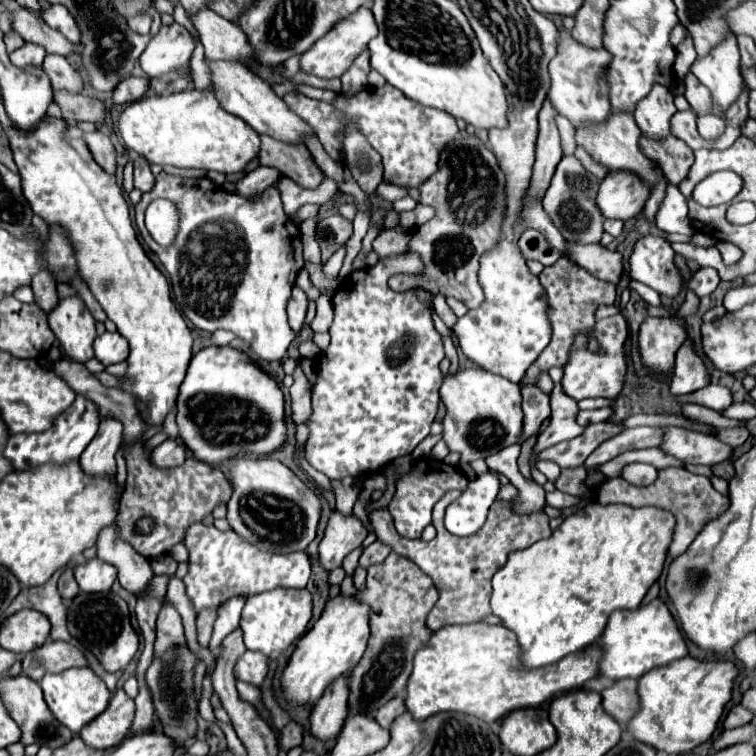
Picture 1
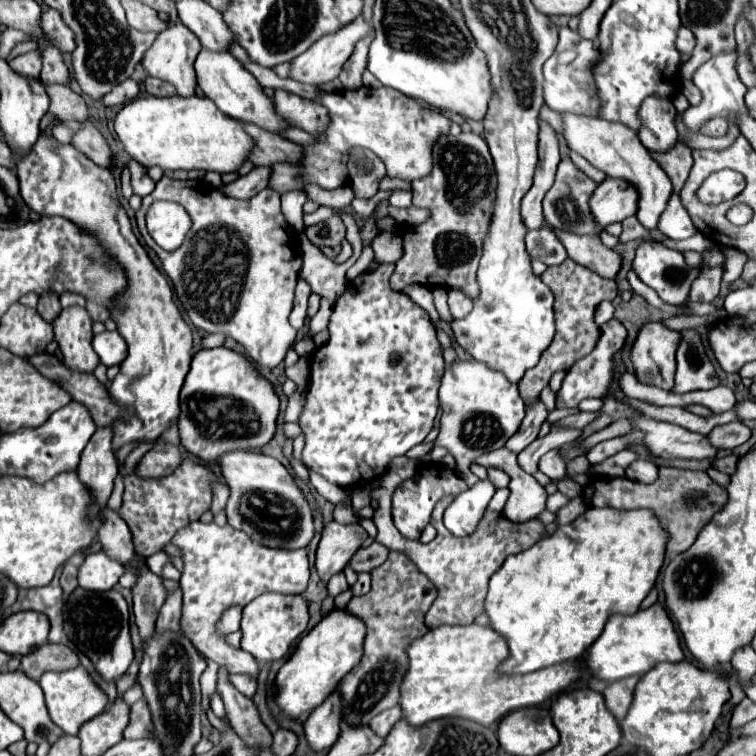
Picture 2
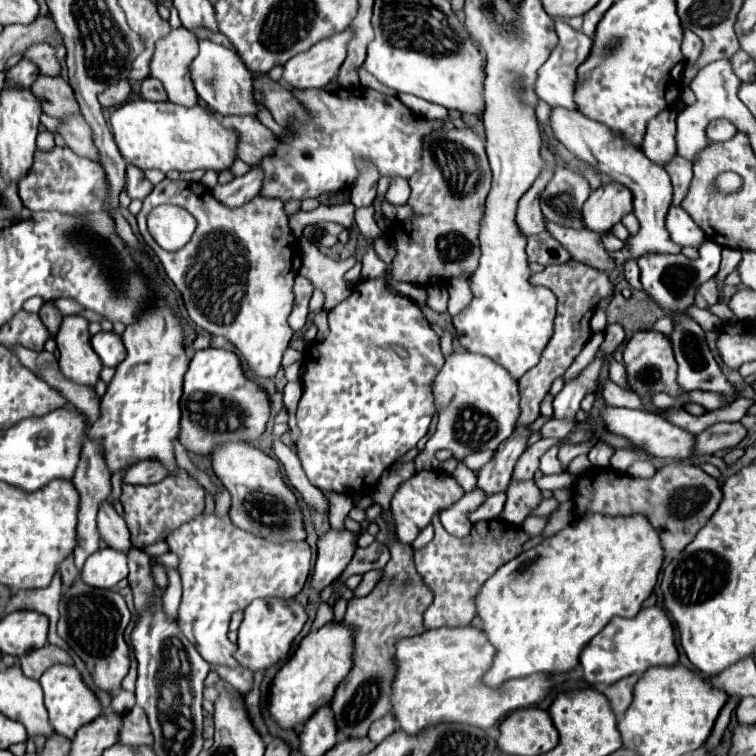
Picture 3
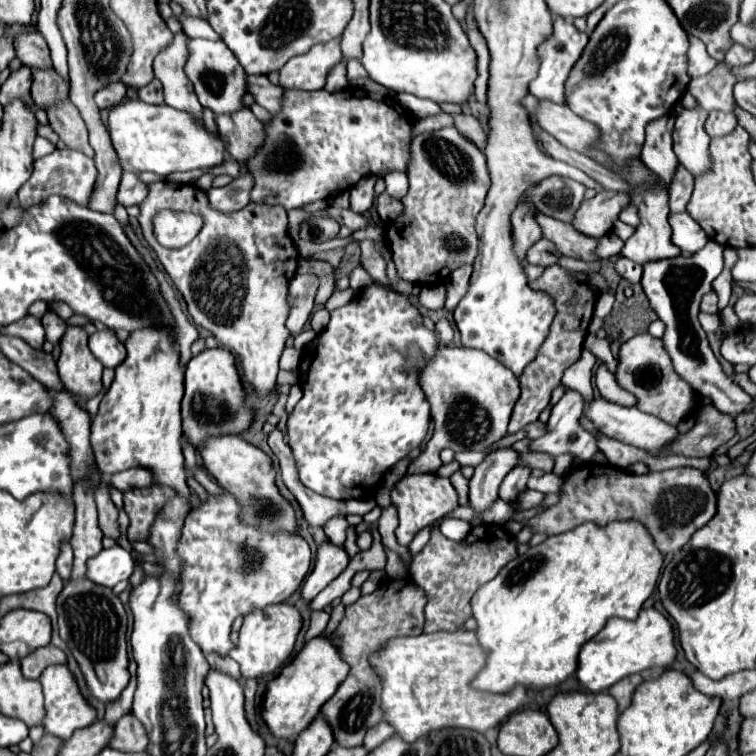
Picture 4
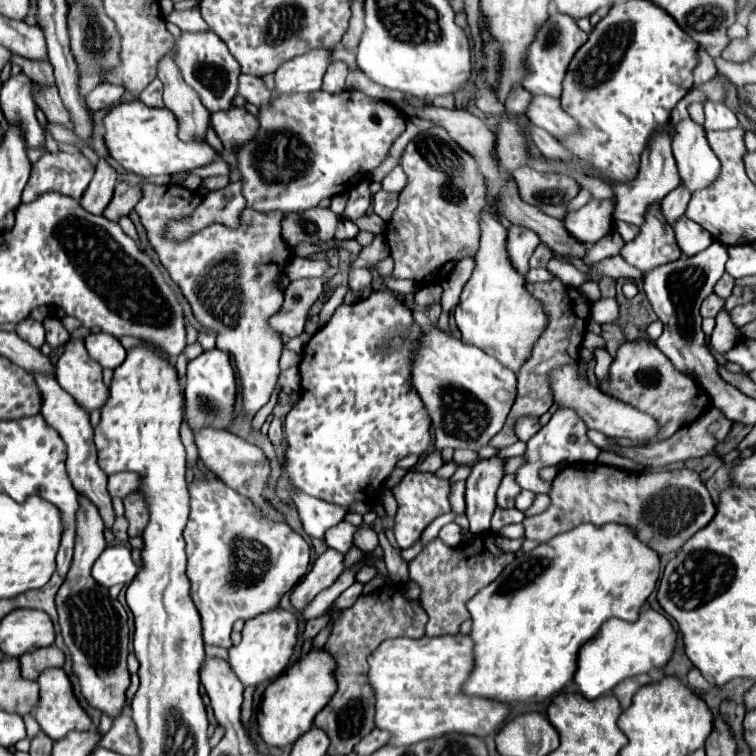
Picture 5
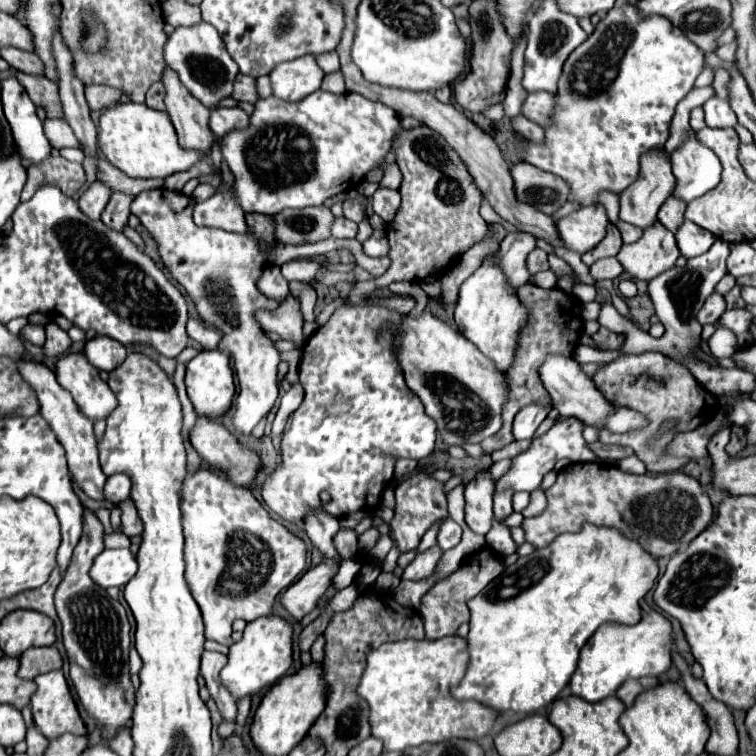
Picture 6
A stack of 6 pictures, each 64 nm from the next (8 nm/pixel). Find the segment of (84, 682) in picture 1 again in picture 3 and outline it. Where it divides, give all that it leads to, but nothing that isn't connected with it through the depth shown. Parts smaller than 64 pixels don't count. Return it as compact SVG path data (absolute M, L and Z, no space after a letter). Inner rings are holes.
M52 666L48 668L42 678L40 686L44 690L44 704L50 714L50 724L54 730L66 738L72 738L76 730L88 722L92 722L96 716L100 716L100 700L98 696L84 684L82 674L74 666Z

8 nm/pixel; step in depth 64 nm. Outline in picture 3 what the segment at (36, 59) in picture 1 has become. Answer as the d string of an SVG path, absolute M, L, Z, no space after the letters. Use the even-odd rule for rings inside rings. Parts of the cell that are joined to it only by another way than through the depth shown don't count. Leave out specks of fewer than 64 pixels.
M20 60L16 66L8 68L8 80L18 86L32 86L38 74L40 70L36 70L36 64L32 64L30 60Z

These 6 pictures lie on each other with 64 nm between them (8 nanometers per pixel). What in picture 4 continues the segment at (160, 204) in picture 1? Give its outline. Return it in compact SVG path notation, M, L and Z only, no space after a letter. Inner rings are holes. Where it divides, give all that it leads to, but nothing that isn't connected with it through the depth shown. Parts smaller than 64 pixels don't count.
M163 210L153 220L154 235L166 248L182 248L198 234L202 216Z

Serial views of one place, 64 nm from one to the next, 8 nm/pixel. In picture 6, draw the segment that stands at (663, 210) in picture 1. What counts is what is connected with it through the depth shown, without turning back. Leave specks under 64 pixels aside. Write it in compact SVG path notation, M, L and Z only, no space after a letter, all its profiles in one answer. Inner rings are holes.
M686 220L686 222L678 228L678 232L676 232L678 248L680 248L682 256L686 256L686 258L694 258L694 256L704 254L704 252L714 244L714 240L716 240L716 238L714 238L708 230L696 226L696 224L690 222L690 220Z

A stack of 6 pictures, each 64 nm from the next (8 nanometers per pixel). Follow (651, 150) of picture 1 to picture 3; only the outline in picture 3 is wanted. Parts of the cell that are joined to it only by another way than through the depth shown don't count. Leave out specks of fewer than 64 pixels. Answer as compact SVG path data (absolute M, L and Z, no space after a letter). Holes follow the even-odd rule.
M676 154L676 160L672 160L672 164L668 164L668 176L672 180L672 186L674 186L674 204L680 204L682 198L686 196L686 190L690 186L690 180L692 180L692 164L688 164L682 156Z

